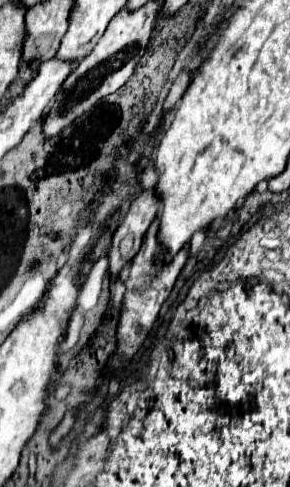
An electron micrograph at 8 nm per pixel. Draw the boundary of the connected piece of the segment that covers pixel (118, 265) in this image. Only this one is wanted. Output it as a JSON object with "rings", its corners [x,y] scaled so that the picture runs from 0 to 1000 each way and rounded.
{"rings":[[[497,386],[497,398],[483,398],[483,407],[469,407],[469,415],[455,415],[441,439],[421,448],[414,464],[400,468],[400,476],[386,485],[386,501],[372,513],[379,563],[386,563],[379,591],[393,591],[400,571],[407,571],[414,554],[428,550],[428,542],[448,538],[469,526],[469,517],[483,513],[490,489],[497,489],[517,456],[538,448],[545,431],[552,431],[552,407],[538,407],[538,390]]]}

